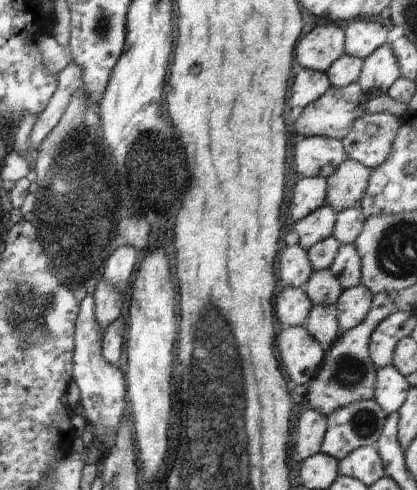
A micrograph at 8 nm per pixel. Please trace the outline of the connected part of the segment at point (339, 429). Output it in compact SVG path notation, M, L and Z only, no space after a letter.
M374 400L355 402L355 404L349 404L345 408L332 412L329 416L326 416L327 428L321 443L321 454L326 454L340 461L347 458L357 448L375 446L388 416L389 414Z

